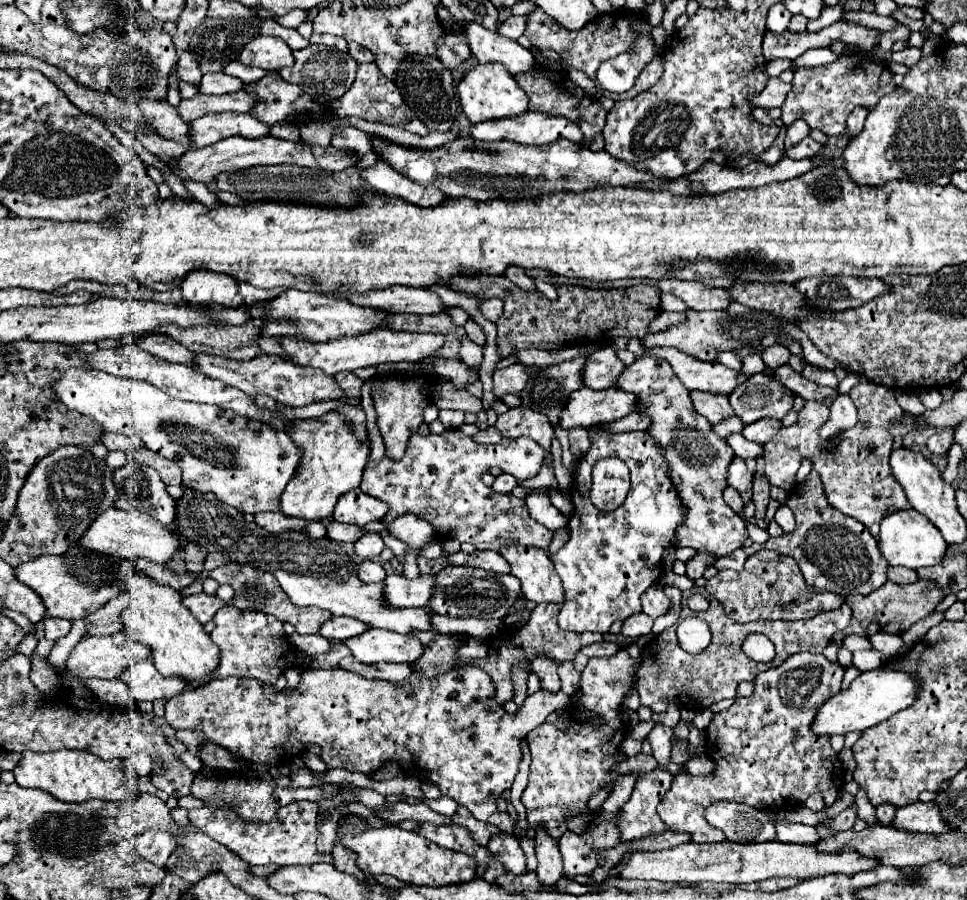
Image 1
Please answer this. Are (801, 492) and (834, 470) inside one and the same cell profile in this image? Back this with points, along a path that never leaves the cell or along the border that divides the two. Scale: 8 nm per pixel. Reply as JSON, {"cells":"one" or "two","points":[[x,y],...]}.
{"cells":"two","points":[[813,470],[820,474],[828,503],[834,509],[844,513],[844,515],[849,515],[860,521],[875,539]]}

